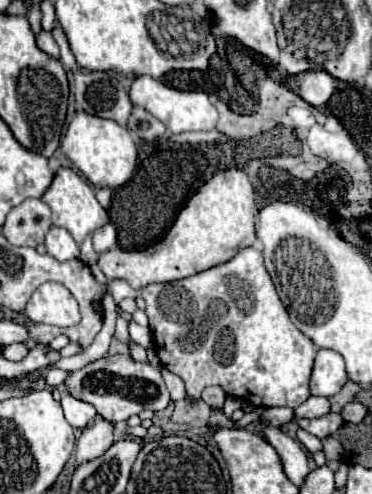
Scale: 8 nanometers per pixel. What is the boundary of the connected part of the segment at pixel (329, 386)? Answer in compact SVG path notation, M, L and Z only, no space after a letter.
M319 349L311 375L311 395L331 397L347 383L347 369L343 357L333 349Z

